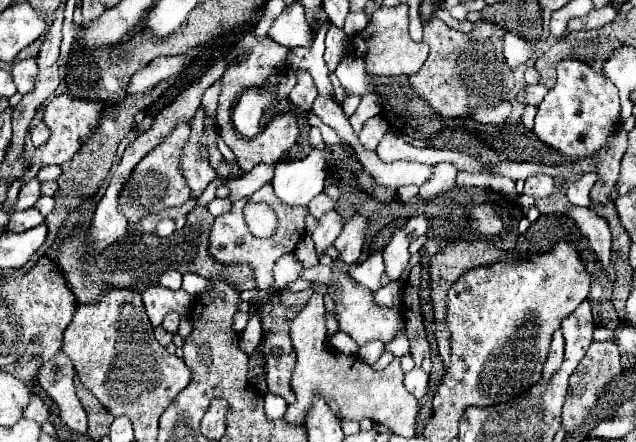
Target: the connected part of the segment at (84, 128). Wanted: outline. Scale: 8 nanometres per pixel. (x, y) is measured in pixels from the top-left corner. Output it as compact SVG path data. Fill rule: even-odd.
M70 95L52 97L44 107L44 123L50 127L52 135L50 135L50 139L48 139L48 143L44 147L36 149L36 153L32 157L32 163L30 163L28 171L26 171L26 181L36 177L36 173L44 165L62 165L64 161L72 159L76 155L76 151L80 149L82 141L86 141L88 135L96 129L96 123L102 117L102 111L104 111L102 103L90 103L90 101L74 99Z

